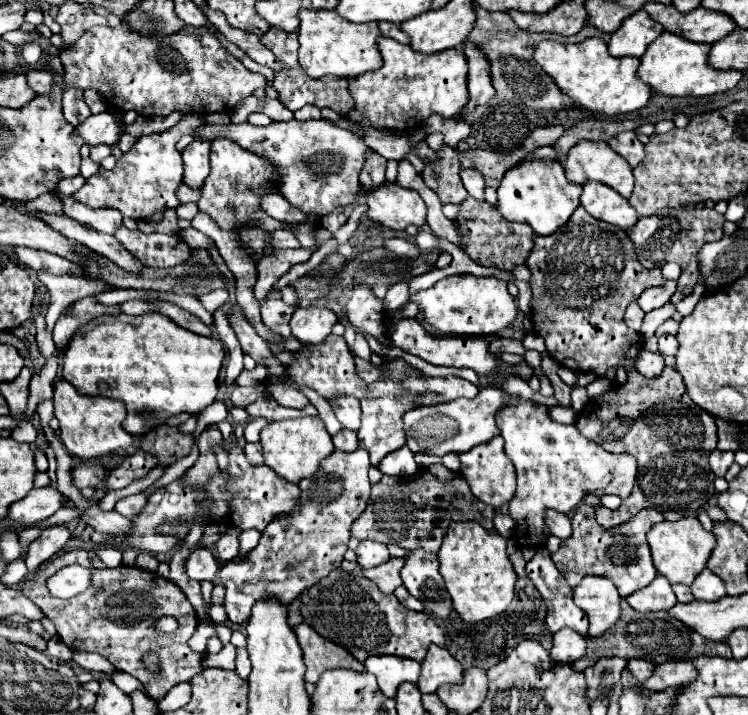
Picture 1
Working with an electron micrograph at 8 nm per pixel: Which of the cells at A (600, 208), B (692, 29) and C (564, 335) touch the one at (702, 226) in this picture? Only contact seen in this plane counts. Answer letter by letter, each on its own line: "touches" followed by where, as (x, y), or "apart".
A: touches (633, 224)
B: apart
C: touches (636, 253)

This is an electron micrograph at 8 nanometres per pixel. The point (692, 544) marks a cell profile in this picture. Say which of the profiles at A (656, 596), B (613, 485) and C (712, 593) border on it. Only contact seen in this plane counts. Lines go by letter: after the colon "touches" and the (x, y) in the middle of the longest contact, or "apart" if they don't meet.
A: touches (666, 578)
B: apart
C: touches (697, 575)

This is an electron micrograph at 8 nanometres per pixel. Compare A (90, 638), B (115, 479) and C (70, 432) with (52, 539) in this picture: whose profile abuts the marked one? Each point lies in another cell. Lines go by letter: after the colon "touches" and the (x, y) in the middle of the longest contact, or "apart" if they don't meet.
A: touches (45, 562)
B: apart
C: apart

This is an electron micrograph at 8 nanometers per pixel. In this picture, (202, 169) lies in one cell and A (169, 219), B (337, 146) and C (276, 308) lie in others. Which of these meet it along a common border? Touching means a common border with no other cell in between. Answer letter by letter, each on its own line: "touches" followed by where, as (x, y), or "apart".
A: apart
B: touches (203, 139)
C: apart

